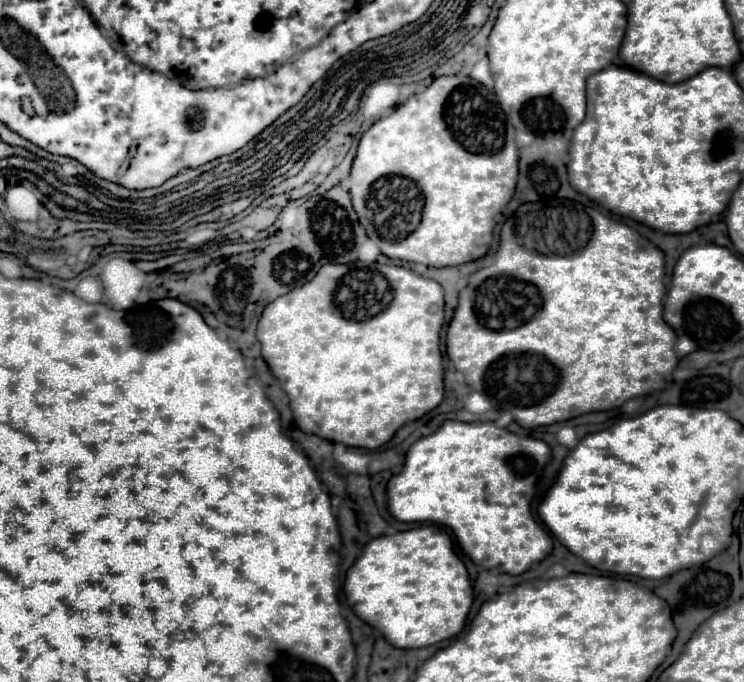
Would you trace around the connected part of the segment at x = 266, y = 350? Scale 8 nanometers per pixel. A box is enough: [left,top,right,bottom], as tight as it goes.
[256,265,444,449]

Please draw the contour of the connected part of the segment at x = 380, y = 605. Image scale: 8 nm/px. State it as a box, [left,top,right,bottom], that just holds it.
[344,525,474,649]

